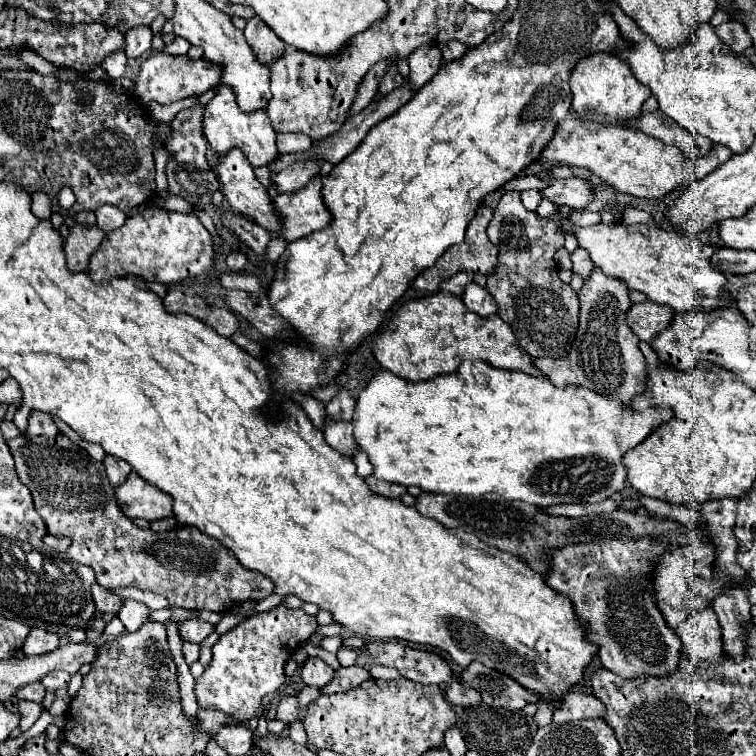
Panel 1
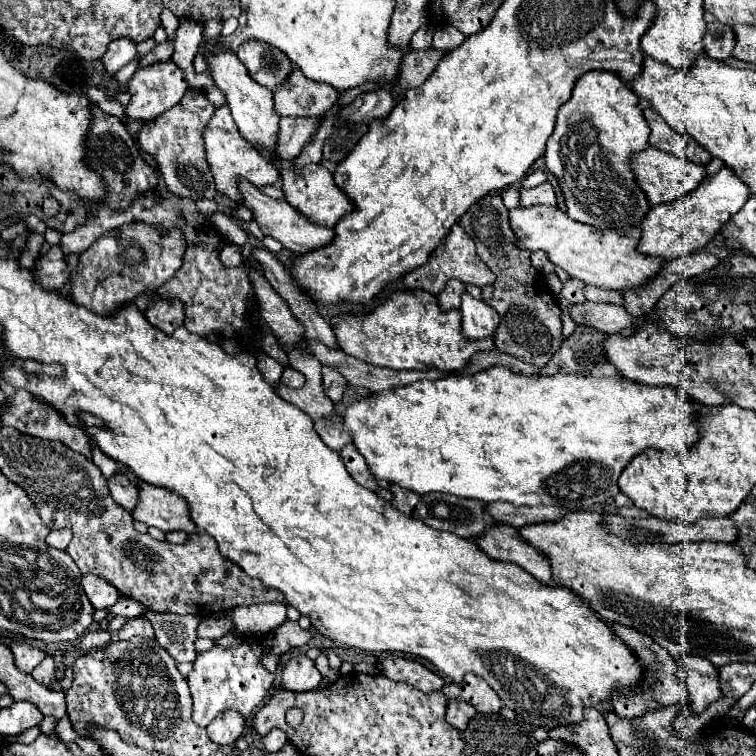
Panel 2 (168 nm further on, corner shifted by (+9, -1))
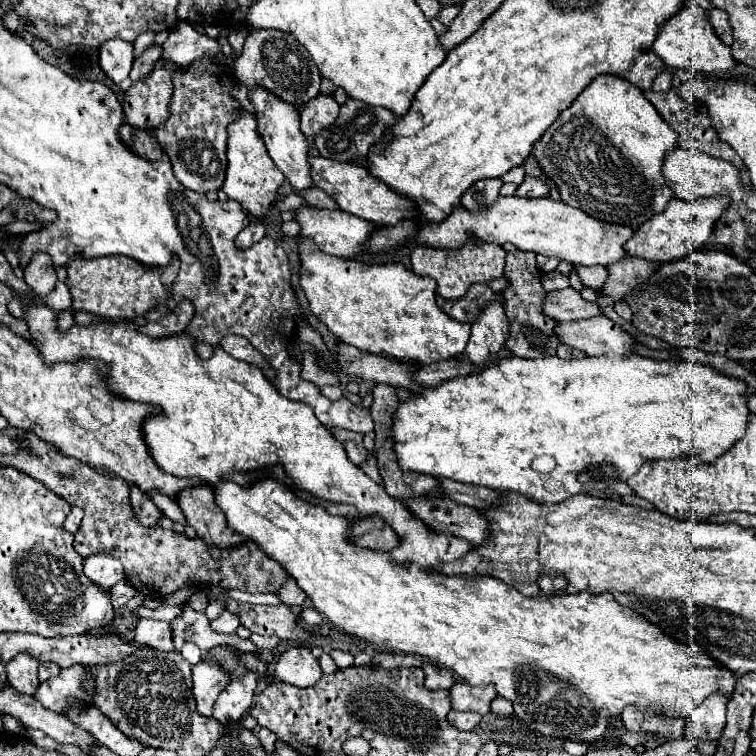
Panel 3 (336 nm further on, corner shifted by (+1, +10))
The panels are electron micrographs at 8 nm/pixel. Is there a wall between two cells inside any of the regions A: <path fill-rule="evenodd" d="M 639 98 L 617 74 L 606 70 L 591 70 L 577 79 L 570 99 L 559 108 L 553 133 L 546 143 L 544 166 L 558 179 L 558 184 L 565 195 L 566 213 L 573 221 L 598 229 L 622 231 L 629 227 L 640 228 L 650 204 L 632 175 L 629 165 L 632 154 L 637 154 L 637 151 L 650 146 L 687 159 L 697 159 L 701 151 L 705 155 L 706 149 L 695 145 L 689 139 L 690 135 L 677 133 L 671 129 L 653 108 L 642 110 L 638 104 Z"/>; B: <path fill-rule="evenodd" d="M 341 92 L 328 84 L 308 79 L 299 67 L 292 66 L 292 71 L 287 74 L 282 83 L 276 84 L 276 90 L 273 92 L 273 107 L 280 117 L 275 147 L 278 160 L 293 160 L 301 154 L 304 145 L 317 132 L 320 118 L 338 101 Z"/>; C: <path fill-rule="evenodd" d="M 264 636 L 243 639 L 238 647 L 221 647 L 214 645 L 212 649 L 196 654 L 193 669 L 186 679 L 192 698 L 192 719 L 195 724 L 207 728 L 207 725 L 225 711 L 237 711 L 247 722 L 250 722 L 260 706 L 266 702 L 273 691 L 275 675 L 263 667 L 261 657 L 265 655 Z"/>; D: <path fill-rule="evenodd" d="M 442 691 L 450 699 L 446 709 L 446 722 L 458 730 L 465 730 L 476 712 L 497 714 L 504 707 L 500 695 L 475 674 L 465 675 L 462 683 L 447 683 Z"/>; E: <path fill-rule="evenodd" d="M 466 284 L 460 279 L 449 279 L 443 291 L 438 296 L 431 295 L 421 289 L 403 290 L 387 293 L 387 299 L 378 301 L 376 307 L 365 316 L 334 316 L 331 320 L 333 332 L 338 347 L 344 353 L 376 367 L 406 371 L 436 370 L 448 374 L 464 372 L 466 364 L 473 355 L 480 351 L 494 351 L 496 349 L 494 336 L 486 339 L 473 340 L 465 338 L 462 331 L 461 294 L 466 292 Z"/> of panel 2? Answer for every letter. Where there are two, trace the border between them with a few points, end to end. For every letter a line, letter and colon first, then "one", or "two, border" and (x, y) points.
A: two, border (643, 110), (643, 116), (649, 130), (648, 145)
B: two, border (280, 117), (286, 115), (319, 118)
C: one
D: two, border (450, 700), (452, 698), (464, 700), (470, 703), (476, 711)
E: two, border (437, 296), (438, 305), (443, 310), (459, 308)

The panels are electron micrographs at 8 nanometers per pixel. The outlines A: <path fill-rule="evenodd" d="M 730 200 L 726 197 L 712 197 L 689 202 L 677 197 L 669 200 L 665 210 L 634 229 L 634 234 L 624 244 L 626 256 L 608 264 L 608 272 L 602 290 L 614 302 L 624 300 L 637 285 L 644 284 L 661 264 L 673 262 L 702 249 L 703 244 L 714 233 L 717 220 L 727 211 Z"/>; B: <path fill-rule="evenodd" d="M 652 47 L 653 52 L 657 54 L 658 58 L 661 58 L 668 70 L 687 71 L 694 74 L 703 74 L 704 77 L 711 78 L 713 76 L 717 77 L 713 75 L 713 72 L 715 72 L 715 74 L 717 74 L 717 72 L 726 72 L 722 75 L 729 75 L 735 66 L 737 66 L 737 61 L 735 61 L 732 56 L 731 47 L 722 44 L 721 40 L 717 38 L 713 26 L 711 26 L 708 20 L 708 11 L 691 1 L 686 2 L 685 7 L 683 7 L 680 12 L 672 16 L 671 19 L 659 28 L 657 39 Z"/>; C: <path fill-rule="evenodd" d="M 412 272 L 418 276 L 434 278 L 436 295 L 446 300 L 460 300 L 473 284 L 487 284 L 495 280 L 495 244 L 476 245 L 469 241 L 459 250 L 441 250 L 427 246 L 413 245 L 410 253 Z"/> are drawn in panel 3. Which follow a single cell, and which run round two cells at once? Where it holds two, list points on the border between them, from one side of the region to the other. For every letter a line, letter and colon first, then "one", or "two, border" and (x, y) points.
A: two, border (626, 255), (640, 257), (659, 264)
B: one
C: one

